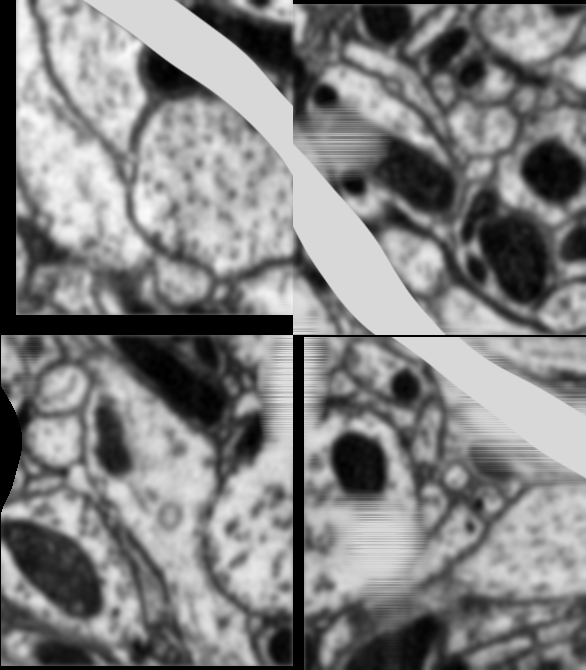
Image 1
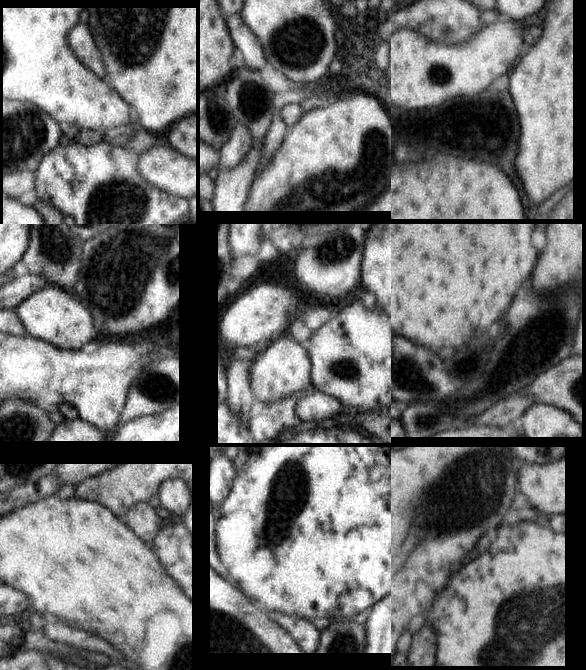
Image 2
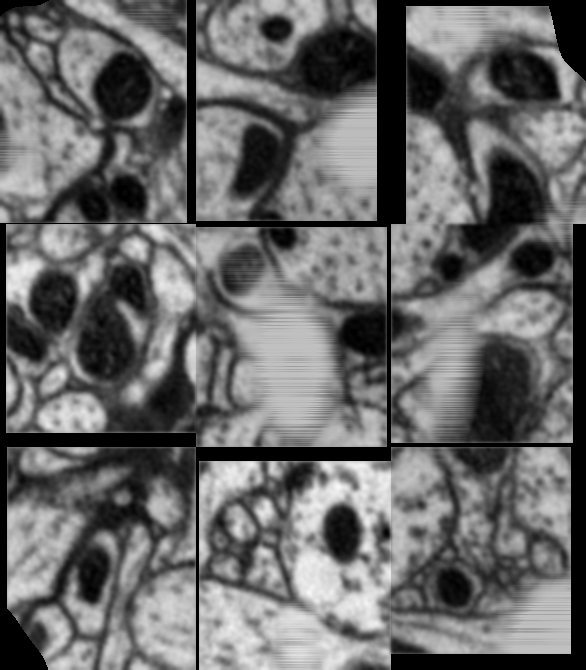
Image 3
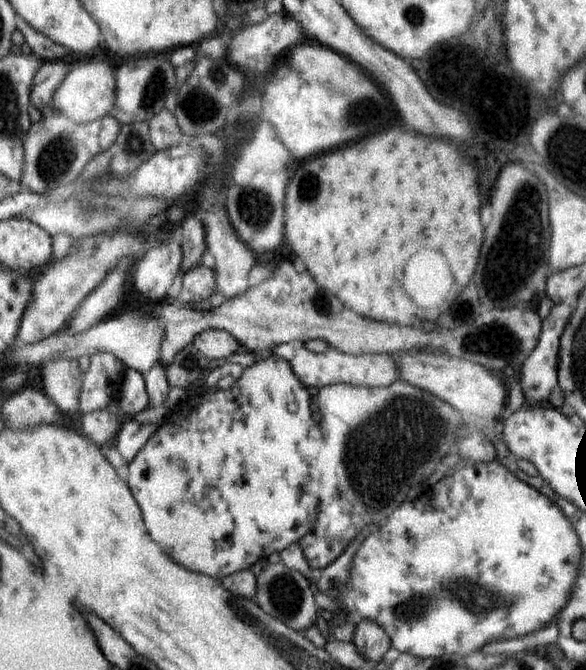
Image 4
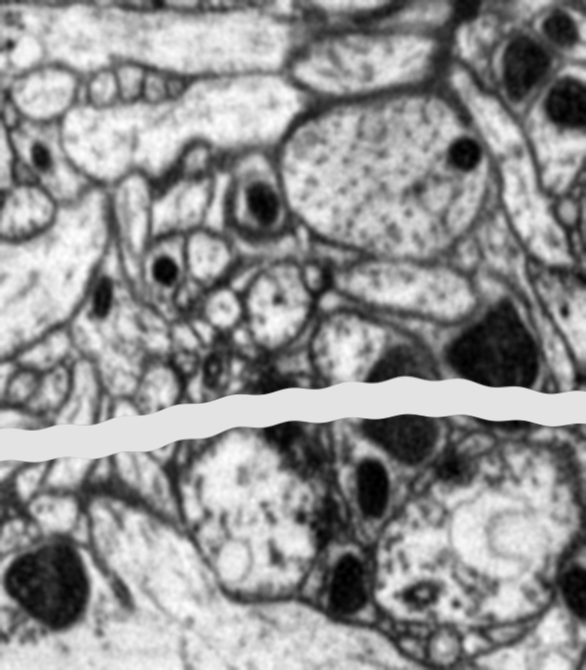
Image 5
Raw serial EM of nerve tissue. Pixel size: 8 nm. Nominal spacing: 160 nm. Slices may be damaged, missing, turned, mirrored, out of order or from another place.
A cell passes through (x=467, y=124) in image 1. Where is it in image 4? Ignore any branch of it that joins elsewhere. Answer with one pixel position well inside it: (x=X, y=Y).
(x=87, y=93)

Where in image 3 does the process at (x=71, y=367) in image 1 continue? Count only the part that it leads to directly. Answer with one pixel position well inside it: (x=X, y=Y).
(x=528, y=313)

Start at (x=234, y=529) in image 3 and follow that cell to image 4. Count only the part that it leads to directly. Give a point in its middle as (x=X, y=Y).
(x=134, y=399)

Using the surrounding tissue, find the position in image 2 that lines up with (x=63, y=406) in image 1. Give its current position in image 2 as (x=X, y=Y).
(x=538, y=451)

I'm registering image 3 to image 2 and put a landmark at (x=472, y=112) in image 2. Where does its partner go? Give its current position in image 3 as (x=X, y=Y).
(x=323, y=52)

